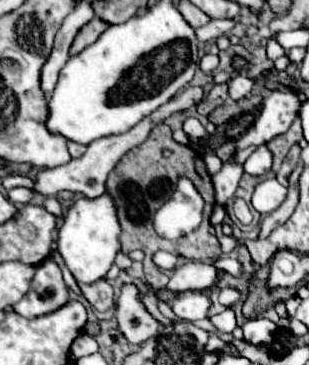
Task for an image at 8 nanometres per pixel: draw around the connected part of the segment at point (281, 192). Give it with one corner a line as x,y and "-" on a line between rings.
267,178
261,184
257,184
251,204
261,216
267,216
275,212
285,202
285,198
287,198
287,188
281,186
277,178

